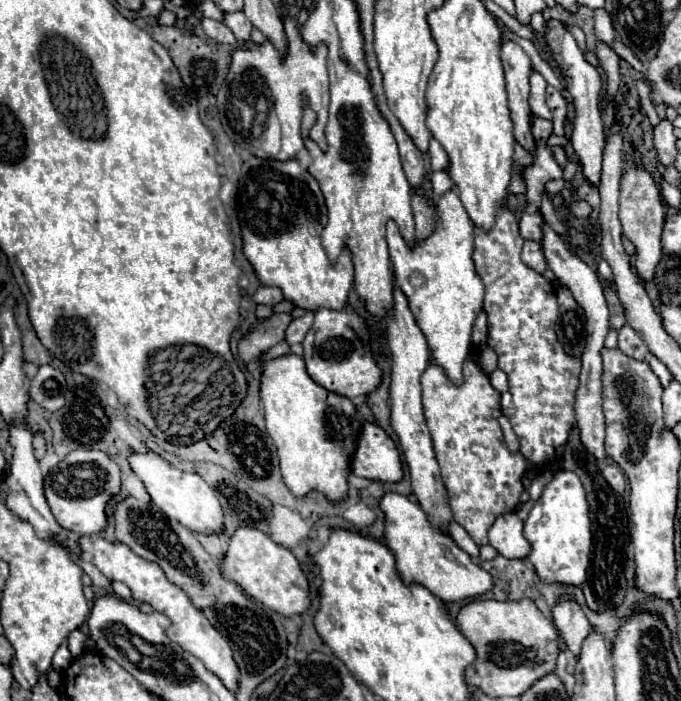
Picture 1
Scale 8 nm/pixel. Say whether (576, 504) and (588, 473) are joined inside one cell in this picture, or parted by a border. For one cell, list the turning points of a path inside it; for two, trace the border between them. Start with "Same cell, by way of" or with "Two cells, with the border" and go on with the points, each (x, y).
Two cells, with the border (560, 467), (571, 470), (580, 478), (589, 504), (594, 550), (592, 550), (592, 564), (588, 568), (588, 578), (582, 584)

